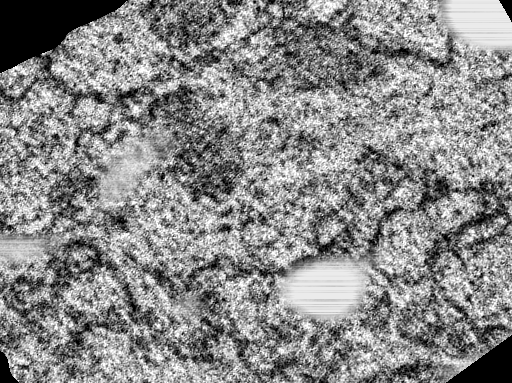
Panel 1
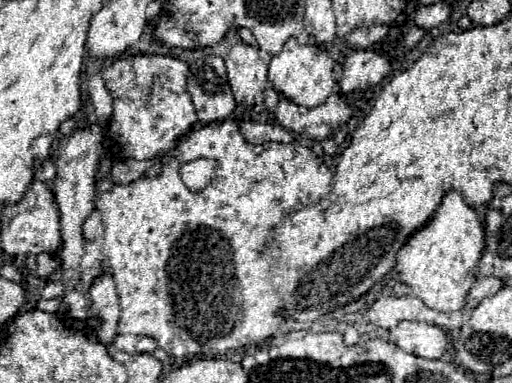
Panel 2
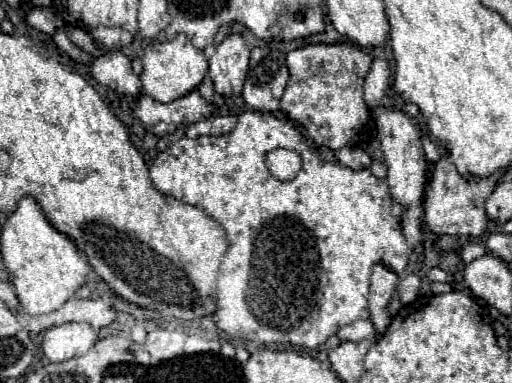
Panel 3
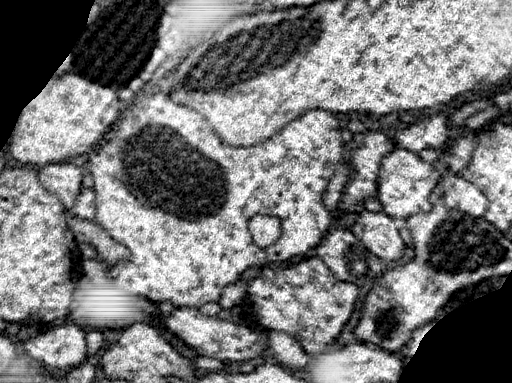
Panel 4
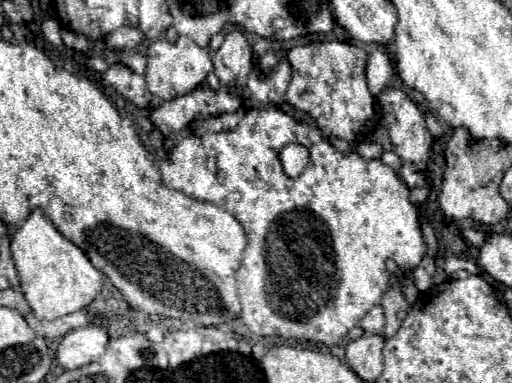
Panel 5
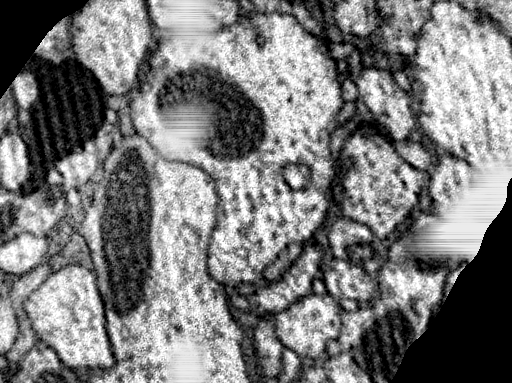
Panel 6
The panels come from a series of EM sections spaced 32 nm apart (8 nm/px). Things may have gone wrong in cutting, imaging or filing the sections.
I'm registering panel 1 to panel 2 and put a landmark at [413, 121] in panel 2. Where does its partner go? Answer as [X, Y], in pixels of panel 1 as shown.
[459, 138]

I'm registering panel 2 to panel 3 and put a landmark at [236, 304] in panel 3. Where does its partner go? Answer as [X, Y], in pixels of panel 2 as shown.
[252, 311]

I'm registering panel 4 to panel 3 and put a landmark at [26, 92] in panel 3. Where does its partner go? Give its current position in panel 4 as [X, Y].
[460, 47]

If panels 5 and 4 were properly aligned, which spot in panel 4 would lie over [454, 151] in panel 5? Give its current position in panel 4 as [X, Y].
[181, 367]

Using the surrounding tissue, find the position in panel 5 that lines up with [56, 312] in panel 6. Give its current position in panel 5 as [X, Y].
[49, 287]

